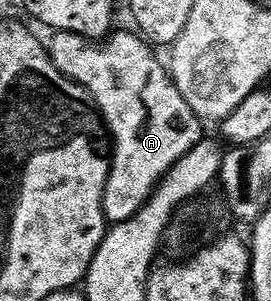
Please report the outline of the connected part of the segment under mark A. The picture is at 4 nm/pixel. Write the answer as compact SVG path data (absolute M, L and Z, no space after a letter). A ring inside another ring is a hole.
M55 30L49 35L50 42L48 38L52 64L87 90L112 139L110 171L102 197L104 216L110 224L133 216L168 168L204 137L203 119L188 108L188 100L180 96L163 59L161 62L153 54L151 43L137 33L117 30L103 42L67 30Z

